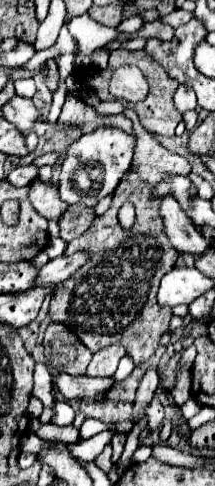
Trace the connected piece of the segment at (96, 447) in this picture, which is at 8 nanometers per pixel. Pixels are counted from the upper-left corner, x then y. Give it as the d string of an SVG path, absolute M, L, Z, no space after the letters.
M103 431L89 439L81 440L78 444L70 444L68 448L76 459L92 462L111 442L114 435L115 433L112 431Z

